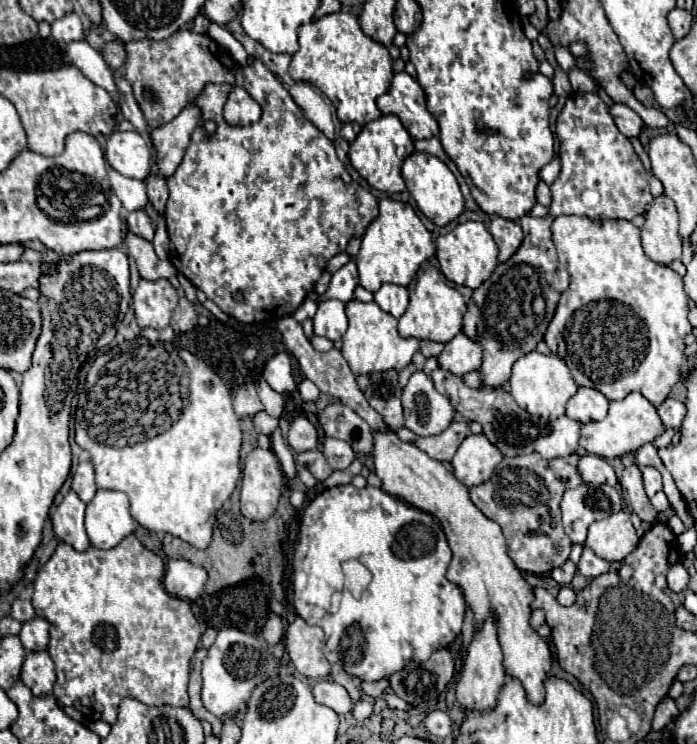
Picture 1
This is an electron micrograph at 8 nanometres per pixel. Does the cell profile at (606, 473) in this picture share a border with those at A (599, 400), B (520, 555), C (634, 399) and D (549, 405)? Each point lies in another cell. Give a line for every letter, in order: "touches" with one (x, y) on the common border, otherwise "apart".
A: apart
B: touches (577, 469)
C: touches (596, 455)
D: apart

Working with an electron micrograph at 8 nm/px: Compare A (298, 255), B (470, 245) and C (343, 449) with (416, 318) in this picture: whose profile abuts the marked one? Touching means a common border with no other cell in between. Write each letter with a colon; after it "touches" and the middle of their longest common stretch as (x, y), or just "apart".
A: apart
B: touches (449, 279)
C: apart

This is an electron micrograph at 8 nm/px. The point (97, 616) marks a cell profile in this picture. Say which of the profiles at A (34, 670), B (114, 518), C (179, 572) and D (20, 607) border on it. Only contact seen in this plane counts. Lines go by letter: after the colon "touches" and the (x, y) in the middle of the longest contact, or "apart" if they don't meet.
A: touches (54, 669)
B: touches (114, 545)
C: touches (168, 591)
D: touches (32, 606)

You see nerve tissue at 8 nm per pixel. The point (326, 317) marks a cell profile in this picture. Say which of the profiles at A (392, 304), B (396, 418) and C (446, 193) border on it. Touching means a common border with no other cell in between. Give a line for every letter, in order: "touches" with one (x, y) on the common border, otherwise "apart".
A: apart
B: apart
C: apart

